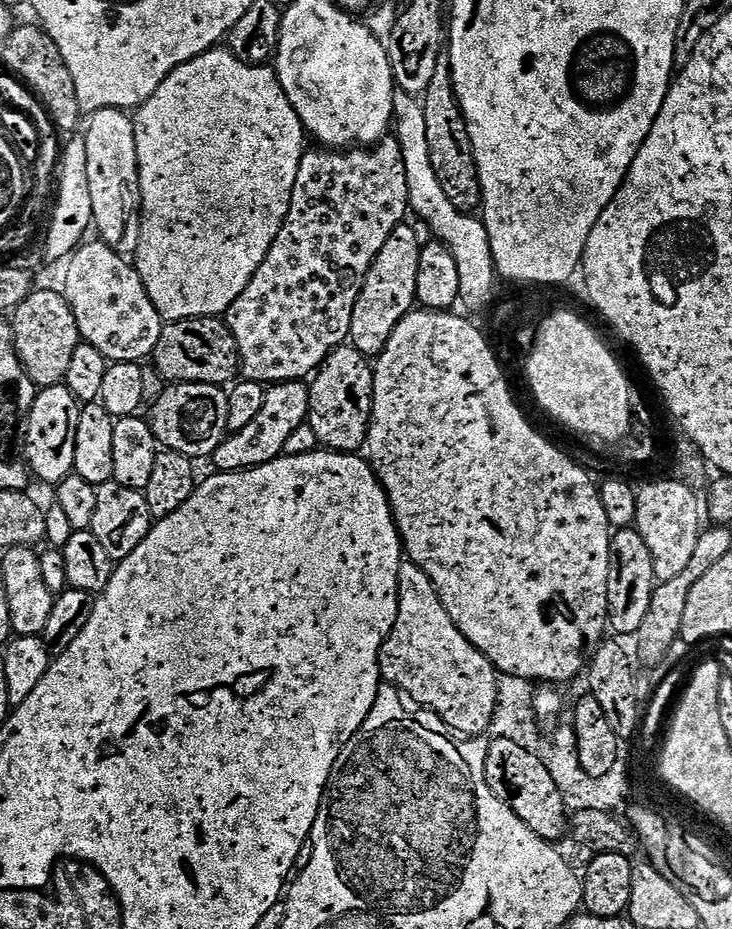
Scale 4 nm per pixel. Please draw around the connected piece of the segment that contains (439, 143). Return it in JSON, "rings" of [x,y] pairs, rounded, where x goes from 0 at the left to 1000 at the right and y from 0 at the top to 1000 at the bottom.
{"rings":[[[602,62],[593,75],[592,86],[577,103],[582,125],[582,145],[586,149],[587,172],[609,212],[628,229],[649,229],[657,223],[656,193],[645,154],[639,147],[639,133],[628,117],[623,98],[617,91],[617,74],[611,64]]]}

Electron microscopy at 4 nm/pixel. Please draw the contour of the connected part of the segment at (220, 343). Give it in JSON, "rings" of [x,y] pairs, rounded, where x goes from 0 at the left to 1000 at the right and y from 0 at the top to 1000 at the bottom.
{"rings":[[[287,340],[225,348],[205,388],[225,411],[302,416],[316,414],[324,408],[329,390],[322,365],[310,348]]]}

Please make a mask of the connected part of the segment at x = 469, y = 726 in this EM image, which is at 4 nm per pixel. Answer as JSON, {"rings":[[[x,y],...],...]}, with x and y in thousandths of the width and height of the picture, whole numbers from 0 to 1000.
{"rings":[[[548,606],[544,620],[546,648],[544,665],[519,701],[519,727],[531,736],[541,737],[564,759],[597,766],[620,787],[635,794],[656,794],[679,774],[680,724],[675,716],[642,692],[615,665],[593,626],[570,608]]]}

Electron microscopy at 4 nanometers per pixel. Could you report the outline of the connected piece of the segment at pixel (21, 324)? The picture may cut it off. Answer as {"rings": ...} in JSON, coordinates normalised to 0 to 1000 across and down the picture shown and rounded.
{"rings":[[[45,312],[15,337],[14,348],[27,392],[49,412],[51,419],[86,414],[102,375],[112,369],[107,347],[96,334],[93,322],[81,313]]]}

